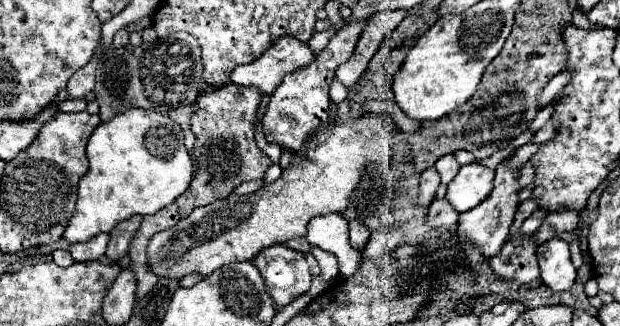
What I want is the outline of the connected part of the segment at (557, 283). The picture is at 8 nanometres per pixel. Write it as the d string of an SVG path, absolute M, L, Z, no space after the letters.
M551 238L537 248L541 280L555 292L567 290L575 282L575 268L569 258L569 244L561 238Z

